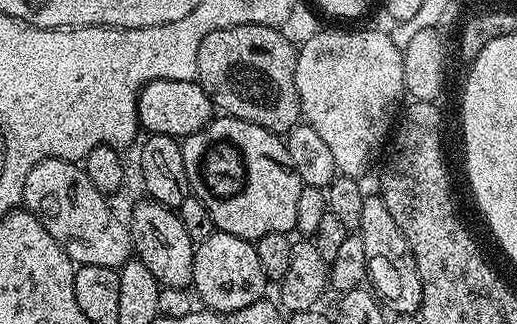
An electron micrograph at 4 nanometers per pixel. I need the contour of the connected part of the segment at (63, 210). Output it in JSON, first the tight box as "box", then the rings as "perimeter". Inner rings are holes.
{"box":[23,159,134,269],"perimeter":[[[42,159],[29,170],[25,177],[23,206],[33,212],[41,224],[44,225],[52,239],[61,245],[77,266],[104,265],[120,269],[132,258],[134,243],[130,240],[130,229],[125,218],[122,219],[114,212],[111,200],[92,185],[83,166],[67,159]]]}

